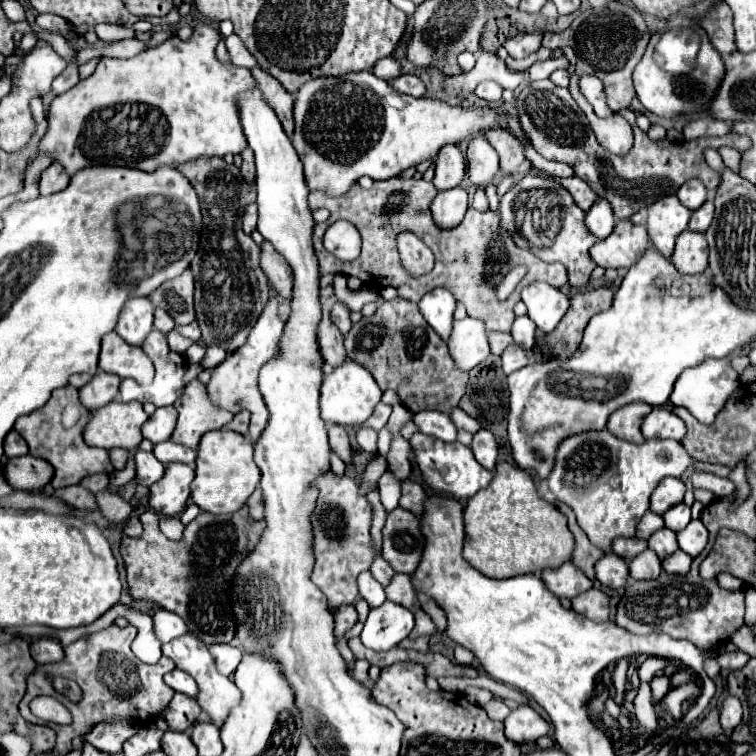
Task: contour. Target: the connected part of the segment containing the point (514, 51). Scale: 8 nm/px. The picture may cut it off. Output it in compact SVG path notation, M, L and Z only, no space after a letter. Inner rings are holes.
M524 32L524 34L518 34L510 40L506 40L504 48L508 50L508 54L512 58L524 58L524 56L536 52L540 48L540 42L542 42L542 32Z

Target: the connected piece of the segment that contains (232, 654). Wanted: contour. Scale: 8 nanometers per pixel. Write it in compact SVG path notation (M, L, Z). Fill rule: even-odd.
M212 644L210 654L214 656L216 666L224 676L232 676L242 658L242 650L232 644Z

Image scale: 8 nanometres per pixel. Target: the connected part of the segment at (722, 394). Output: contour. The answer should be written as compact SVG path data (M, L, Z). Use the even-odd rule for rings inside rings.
M706 358L702 364L688 368L688 370L684 370L684 374L680 374L680 378L674 384L674 392L672 392L670 402L674 406L686 408L699 422L710 425L716 419L718 412L724 408L726 400L738 390L738 386L740 386L738 374L730 366L728 358L722 358L722 360Z

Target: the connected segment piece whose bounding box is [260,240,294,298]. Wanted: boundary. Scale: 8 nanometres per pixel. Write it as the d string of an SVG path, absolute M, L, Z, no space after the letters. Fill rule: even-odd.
M264 240L264 244L262 244L260 266L262 266L264 274L268 276L272 288L274 288L280 296L292 298L292 286L294 286L292 268L290 268L288 262L284 260L284 256L282 256L280 252L276 252L266 240Z

